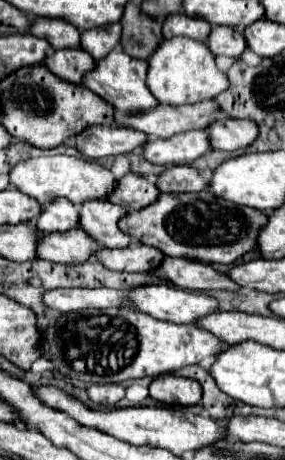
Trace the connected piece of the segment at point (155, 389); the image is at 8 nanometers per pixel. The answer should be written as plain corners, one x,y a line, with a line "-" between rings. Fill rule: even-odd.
176,375
156,377
150,385
150,397
162,405
190,407
198,405
202,399
202,387
194,379
184,379

